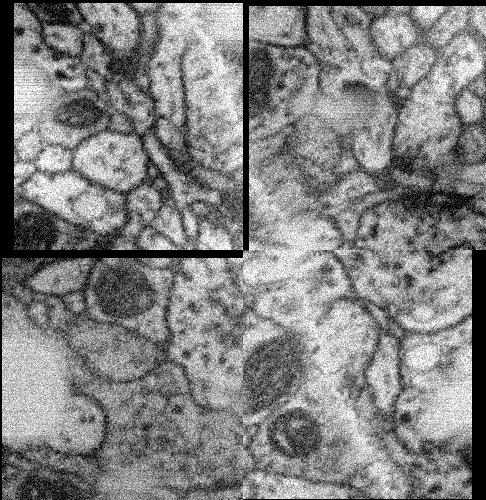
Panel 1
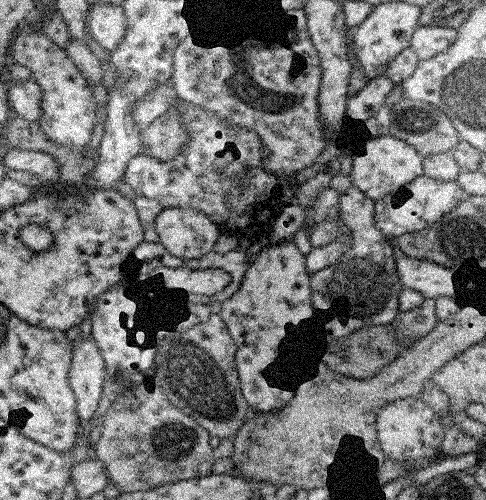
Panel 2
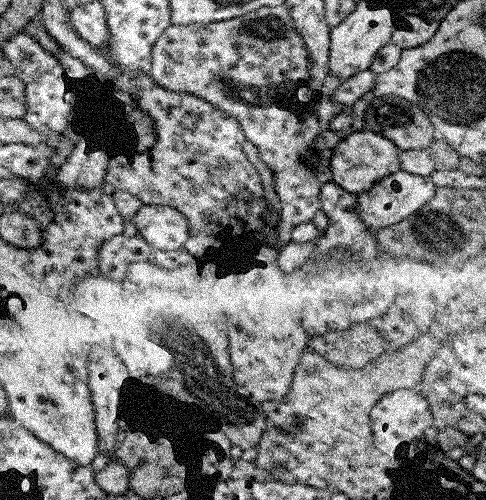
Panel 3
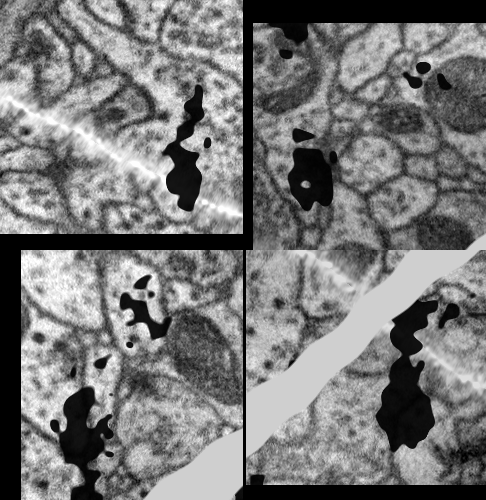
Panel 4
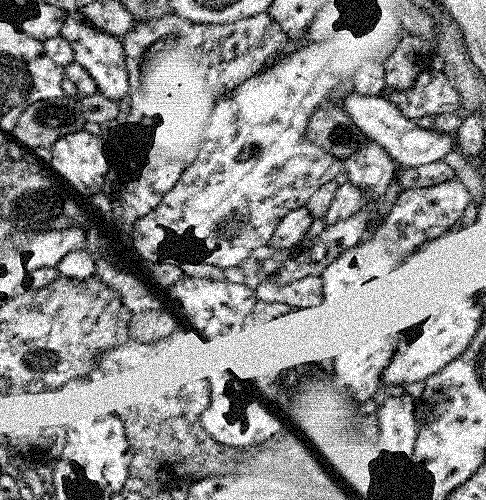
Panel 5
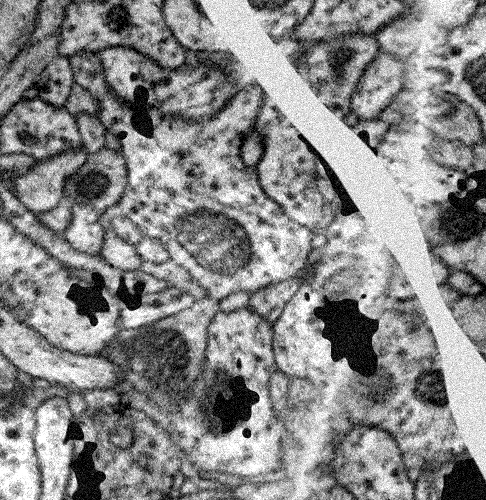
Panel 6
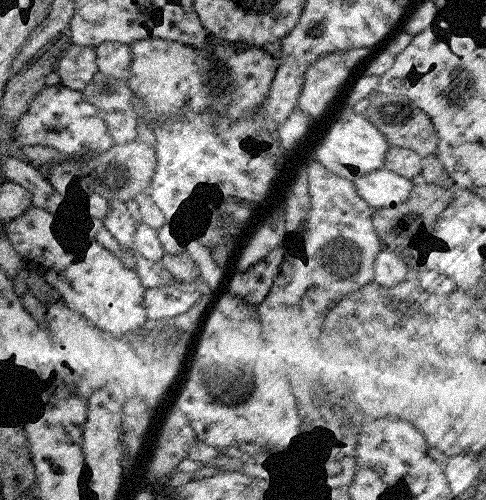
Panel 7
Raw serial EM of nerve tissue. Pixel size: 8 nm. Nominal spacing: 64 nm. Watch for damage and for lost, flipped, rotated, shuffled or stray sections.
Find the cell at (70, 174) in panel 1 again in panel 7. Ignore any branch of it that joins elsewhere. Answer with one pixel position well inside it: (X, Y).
(386, 188)

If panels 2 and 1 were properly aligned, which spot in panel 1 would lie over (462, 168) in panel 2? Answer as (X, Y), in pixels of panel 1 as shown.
(33, 163)

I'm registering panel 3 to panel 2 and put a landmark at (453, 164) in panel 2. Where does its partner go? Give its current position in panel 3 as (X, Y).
(431, 158)

